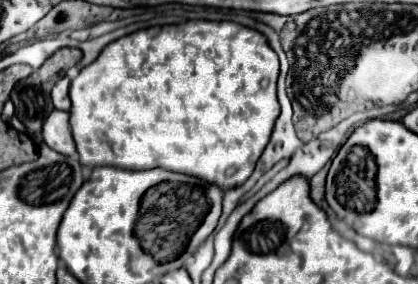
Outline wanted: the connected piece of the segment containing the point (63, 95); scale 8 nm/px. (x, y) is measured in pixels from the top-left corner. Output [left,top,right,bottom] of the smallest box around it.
[51,76,71,111]

